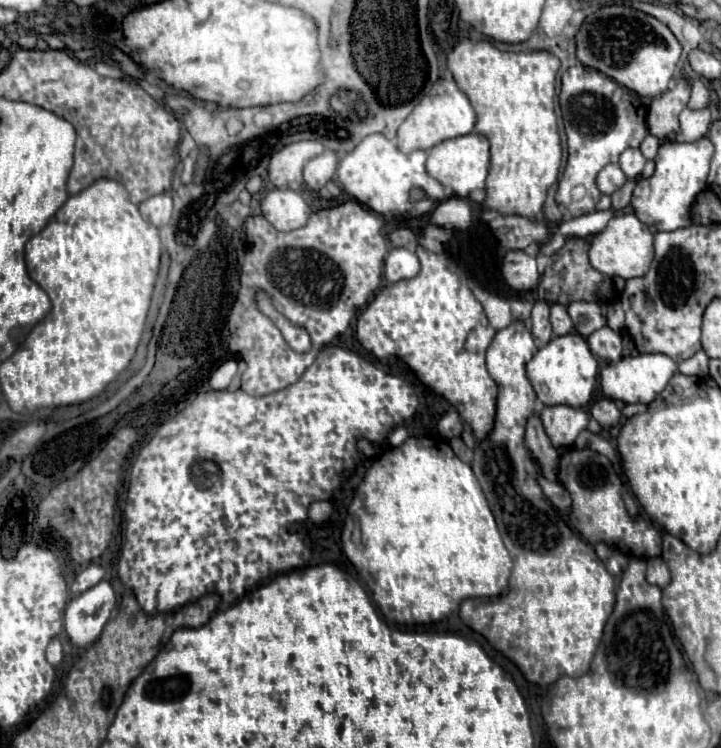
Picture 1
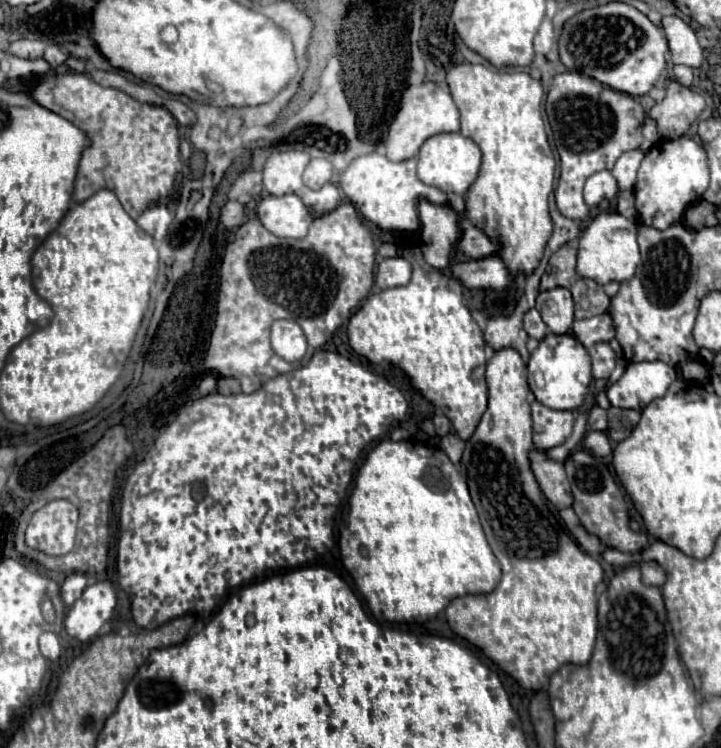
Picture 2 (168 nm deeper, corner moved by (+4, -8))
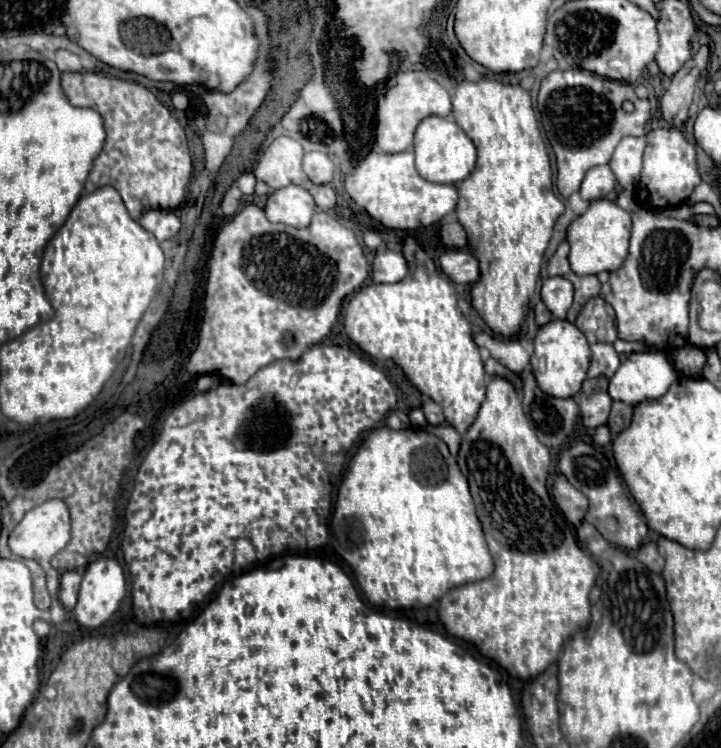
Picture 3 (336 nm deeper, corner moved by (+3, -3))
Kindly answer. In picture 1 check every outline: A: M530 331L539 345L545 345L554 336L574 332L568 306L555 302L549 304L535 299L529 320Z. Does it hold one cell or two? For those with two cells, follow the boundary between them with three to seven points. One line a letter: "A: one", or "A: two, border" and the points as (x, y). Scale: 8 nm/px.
A: two, border (550, 304), (548, 321), (554, 335)

